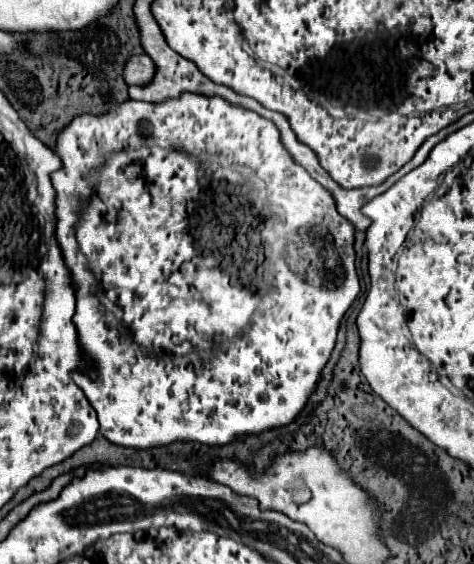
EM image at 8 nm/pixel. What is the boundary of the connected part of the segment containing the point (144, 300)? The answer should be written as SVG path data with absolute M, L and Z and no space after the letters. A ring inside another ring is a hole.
M184 93L184 95L182 95L182 97L178 97L178 99L170 99L170 101L164 101L164 103L144 103L144 101L126 101L126 103L122 103L122 105L118 105L118 107L116 107L116 109L112 109L112 111L110 111L110 113L106 113L106 115L98 115L98 117L96 117L96 115L88 115L88 113L86 113L86 115L78 115L78 117L74 117L74 119L72 119L72 123L70 123L70 125L68 125L68 127L66 127L66 129L62 129L62 131L60 131L60 135L58 135L58 141L56 141L56 151L58 151L58 155L60 155L60 159L62 159L62 163L64 163L64 167L62 167L62 169L60 169L60 171L56 171L56 173L52 173L52 183L54 183L54 189L56 189L56 193L58 193L58 199L56 199L56 205L58 205L58 209L56 209L56 215L58 215L58 227L56 227L56 237L58 237L58 243L60 243L60 247L62 247L62 251L64 251L64 259L66 259L66 265L68 265L68 267L70 267L70 269L72 269L72 275L74 275L74 285L76 285L76 293L78 293L78 297L76 297L76 299L78 299L78 305L76 305L76 315L74 315L74 323L76 323L76 329L78 329L78 335L80 335L80 347L82 347L82 349L84 349L84 353L86 353L86 355L88 355L88 357L90 357L90 359L92 359L92 361L94 361L94 365L96 365L96 369L98 369L98 379L96 379L96 381L90 381L90 377L88 377L88 375L84 375L84 373L74 373L74 383L76 383L76 385L78 385L78 387L80 387L80 389L82 389L82 391L84 391L84 395L86 395L86 397L88 397L88 401L90 401L90 405L92 405L92 407L94 407L94 411L96 411L96 415L98 415L98 423L100 423L100 433L102 433L102 435L104 435L104 437L106 437L106 439L108 439L108 441L110 441L110 443L116 443L116 445L122 445L122 447L136 447L136 449L148 449L148 447L158 447L158 445L168 445L168 443L174 443L174 441L198 441L198 443L204 443L204 445L226 445L226 443L230 443L230 441L232 441L232 439L234 439L234 437L236 437L236 435L244 435L244 433L260 433L260 431L264 431L264 429L272 429L272 427L282 427L282 425L288 425L288 423L292 423L292 421L294 421L294 419L296 419L296 417L298 417L298 413L300 413L300 411L302 411L302 409L304 409L304 405L306 405L306 401L308 401L308 397L310 397L310 395L312 395L312 393L314 393L314 389L316 389L316 383L318 383L318 379L320 379L320 371L322 371L322 367L324 367L324 365L326 365L326 361L328 361L328 359L330 359L330 353L332 353L332 349L334 349L334 343L336 343L336 333L338 333L338 327L340 327L340 319L342 319L342 317L344 317L344 313L346 313L346 309L348 309L348 307L350 307L350 305L352 305L352 301L354 301L354 299L356 299L356 295L358 295L358 293L360 293L360 283L358 283L358 275L356 275L356 267L354 267L354 257L356 257L356 255L354 255L354 227L352 227L352 223L350 223L350 221L346 221L346 219L342 219L342 217L338 217L338 213L336 213L336 203L334 203L334 199L332 199L332 197L330 197L330 195L328 195L328 191L326 191L326 189L324 189L324 187L322 187L322 185L320 185L320 183L316 183L316 181L314 181L314 179L312 179L312 177L310 177L310 175L308 175L308 173L306 173L306 171L304 171L304 167L300 167L300 165L296 165L296 163L294 163L294 159L292 159L292 157L290 157L290 155L288 155L288 151L286 151L286 149L284 149L284 147L282 147L282 141L280 141L280 133L278 133L278 129L276 129L276 127L274 127L274 123L270 123L270 121L268 121L268 119L264 119L264 117L258 117L258 115L256 115L256 113L254 113L254 111L246 111L246 109L242 109L242 107L232 107L232 105L230 105L230 103L228 103L228 101L224 101L224 99L220 99L220 97L204 97L204 95L186 95L186 93ZM108 151L120 151L120 153L112 153L112 155L108 155L108 157L106 157L106 165L104 165L104 167L102 167L102 169L100 169L100 185L98 185L98 197L94 197L94 199L92 199L92 205L90 205L90 207L88 207L88 209L86 209L86 213L84 213L84 215L80 215L80 223L78 223L78 199L82 199L82 197L83 197L83 198L85 198L85 199L86 199L86 203L87 203L87 205L88 205L88 203L89 203L89 202L90 202L90 200L91 200L91 198L92 198L92 197L93 197L93 196L94 196L94 195L96 195L96 185L95 185L95 180L96 180L96 179L97 179L97 174L98 174L98 170L99 170L99 168L100 168L100 167L101 167L101 166L102 166L102 165L103 165L103 163L104 163L104 161L105 161L105 156L106 156L106 155L107 155L107 154L108 154ZM198 151L212 151L212 153L216 153L216 151L218 151L218 153L222 153L222 155L224 155L224 157L226 157L226 159L230 159L230 161L231 161L231 162L227 162L227 168L228 168L228 169L220 169L220 167L216 167L216 165L206 165L206 163L202 163L202 161L200 161L200 159L202 159L202 157L194 157L194 155L198 155ZM110 316L114 316L114 317L115 317L115 319L114 319L114 320L116 320L116 321L118 321L118 322L121 322L121 323L110 323Z

